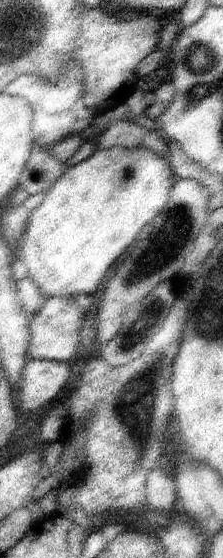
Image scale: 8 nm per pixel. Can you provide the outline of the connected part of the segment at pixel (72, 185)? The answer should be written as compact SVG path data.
M96 147L88 159L68 167L30 215L26 233L16 247L18 257L28 267L28 277L34 281L38 291L46 297L60 295L72 299L74 295L92 295L94 291L98 293L102 289L100 283L106 283L106 277L110 277L114 271L112 267L118 265L128 249L138 241L136 237L140 229L152 223L152 219L164 209L174 183L176 175L170 169L170 161L158 157L146 147Z

